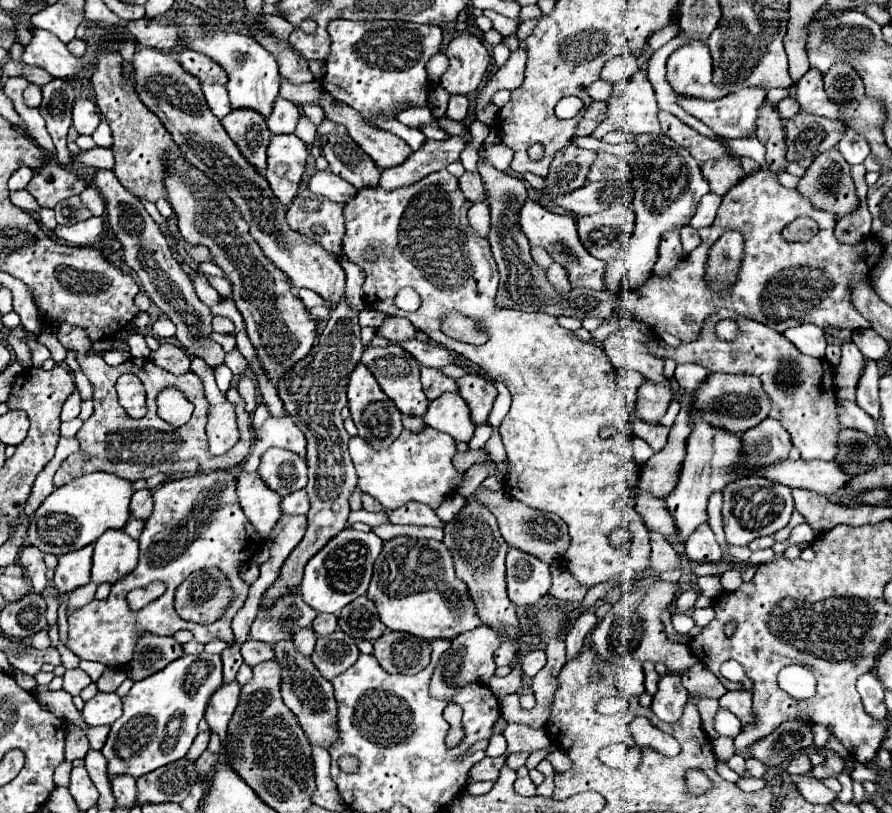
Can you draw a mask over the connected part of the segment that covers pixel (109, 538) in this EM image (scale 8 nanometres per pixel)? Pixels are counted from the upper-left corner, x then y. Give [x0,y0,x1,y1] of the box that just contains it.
[92,530,138,584]

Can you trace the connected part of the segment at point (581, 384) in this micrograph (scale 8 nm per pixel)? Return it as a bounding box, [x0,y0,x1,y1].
[342,170,650,604]

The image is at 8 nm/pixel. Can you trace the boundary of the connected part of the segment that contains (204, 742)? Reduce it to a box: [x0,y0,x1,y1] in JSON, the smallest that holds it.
[188,730,210,760]

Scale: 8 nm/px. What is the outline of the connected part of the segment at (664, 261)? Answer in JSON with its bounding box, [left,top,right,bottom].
[652,230,682,276]

